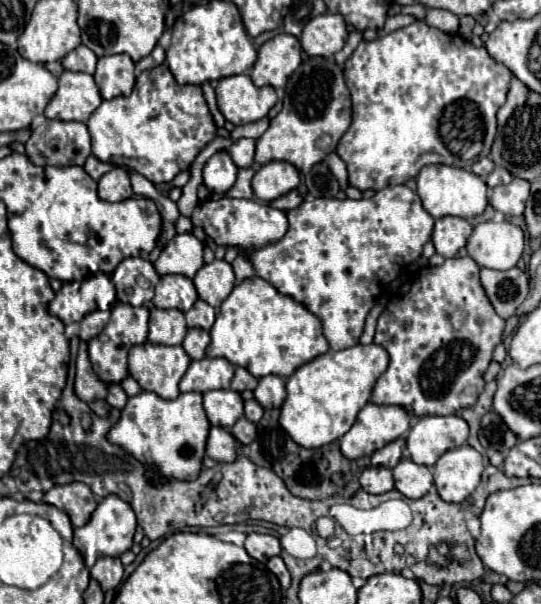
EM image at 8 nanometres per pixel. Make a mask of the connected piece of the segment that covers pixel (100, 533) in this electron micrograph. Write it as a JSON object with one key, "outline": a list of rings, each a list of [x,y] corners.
{"outline":[[[109,495],[109,497],[105,497],[105,499],[99,501],[99,507],[93,511],[89,523],[75,529],[75,533],[73,533],[73,545],[83,555],[85,565],[91,569],[93,563],[95,563],[95,559],[99,559],[99,557],[119,557],[121,553],[129,551],[131,545],[133,545],[135,527],[137,527],[135,513],[129,507],[129,503],[125,503],[117,495]]]}

